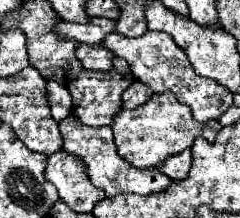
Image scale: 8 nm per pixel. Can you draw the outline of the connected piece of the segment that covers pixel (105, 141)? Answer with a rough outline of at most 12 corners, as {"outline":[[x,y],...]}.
{"outline":[[75,114],[59,122],[63,150],[87,164],[109,198],[121,192],[165,192],[157,168],[139,170],[117,154],[109,126]]}

